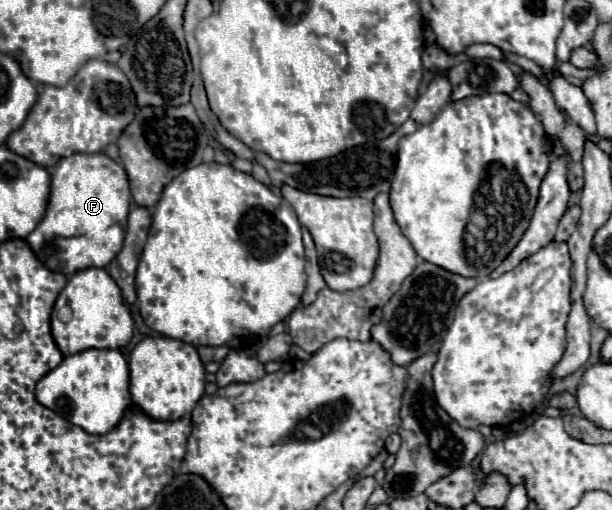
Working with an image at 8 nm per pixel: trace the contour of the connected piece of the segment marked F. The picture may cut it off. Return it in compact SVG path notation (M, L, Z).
M105 153L65 157L57 163L51 177L49 213L45 213L37 229L29 233L27 243L47 269L67 277L87 267L107 267L121 251L129 207L131 191L123 165Z

